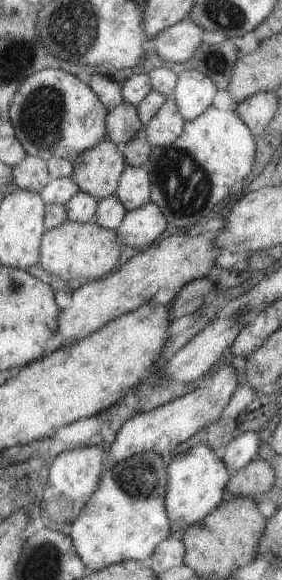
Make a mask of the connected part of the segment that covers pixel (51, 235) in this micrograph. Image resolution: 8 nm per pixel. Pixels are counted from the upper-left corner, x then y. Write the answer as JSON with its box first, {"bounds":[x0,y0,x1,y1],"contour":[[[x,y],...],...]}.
{"bounds":[37,204,121,282],"contour":[[[61,204],[45,205],[43,210],[45,233],[39,242],[37,265],[64,282],[81,277],[100,278],[117,268],[121,244],[117,241],[115,231],[96,226],[92,221],[66,220],[65,212],[66,209]]]}

